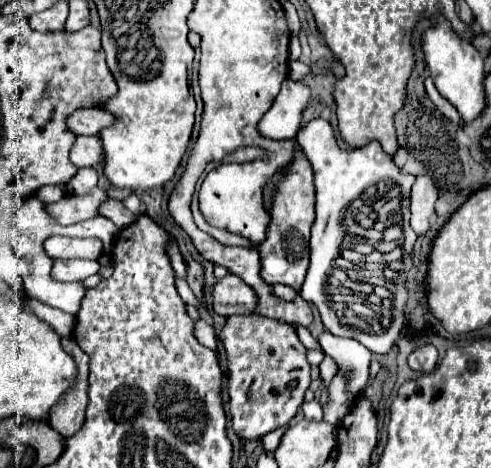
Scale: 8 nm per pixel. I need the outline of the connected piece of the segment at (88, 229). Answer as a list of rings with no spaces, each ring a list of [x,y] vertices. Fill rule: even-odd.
[[[92,217],[88,221],[78,223],[76,227],[74,225],[68,227],[68,235],[76,235],[76,237],[98,237],[104,243],[104,249],[112,249],[116,231],[118,231],[118,227],[114,227],[112,221],[106,219],[106,217]]]

